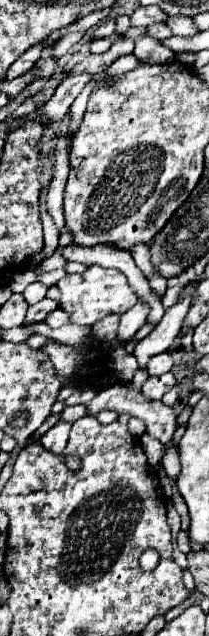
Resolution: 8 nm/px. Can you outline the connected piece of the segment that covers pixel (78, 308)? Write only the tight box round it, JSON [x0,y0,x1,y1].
[58,266,136,324]

